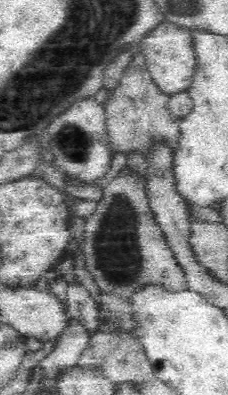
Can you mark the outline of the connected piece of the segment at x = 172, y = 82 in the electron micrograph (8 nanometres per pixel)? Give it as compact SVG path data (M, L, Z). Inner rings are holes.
M164 21L141 40L138 49L145 55L148 71L162 93L186 91L191 85L197 70L197 55L190 32Z

